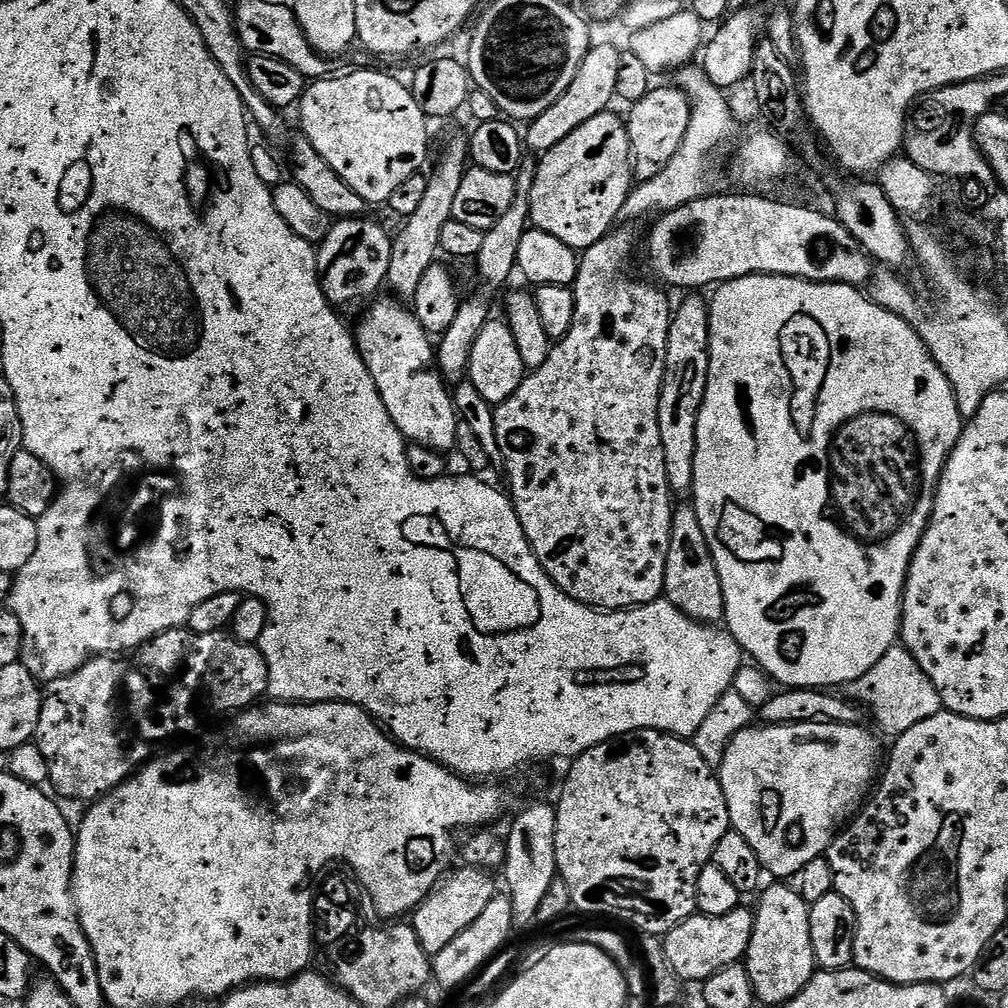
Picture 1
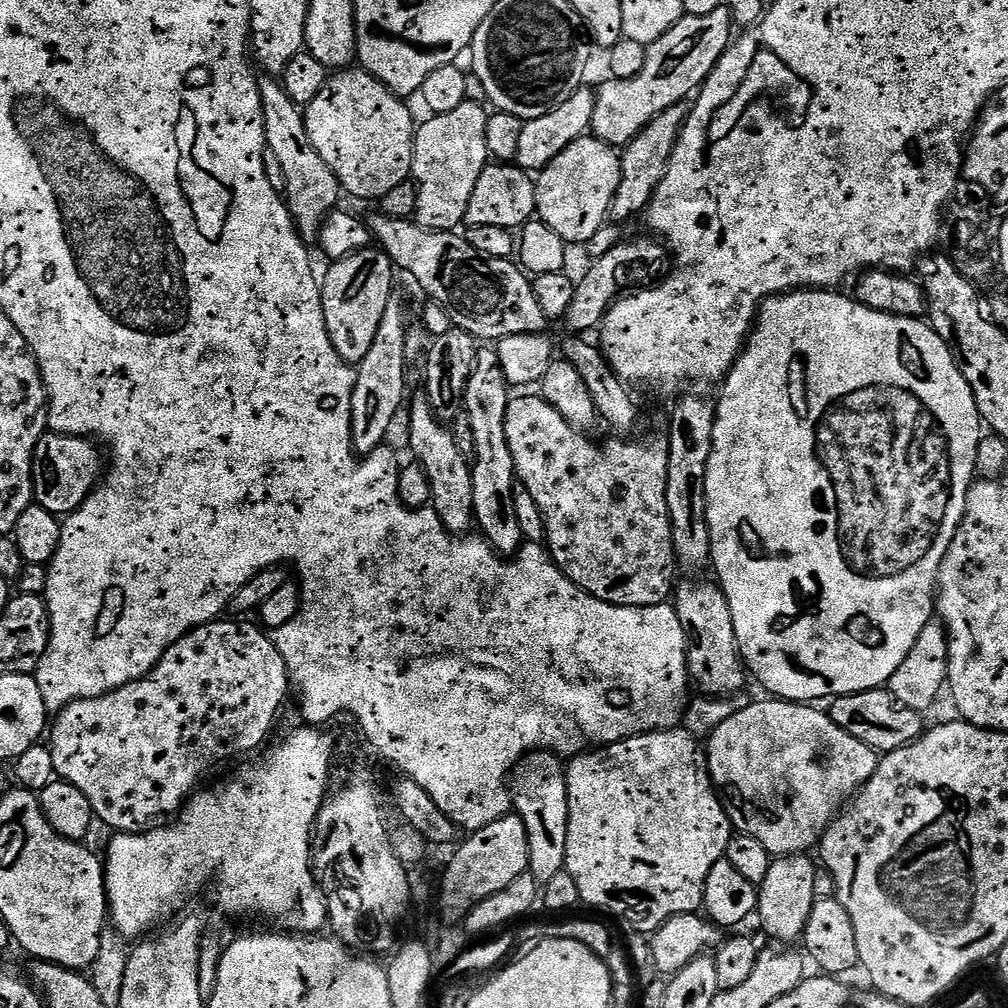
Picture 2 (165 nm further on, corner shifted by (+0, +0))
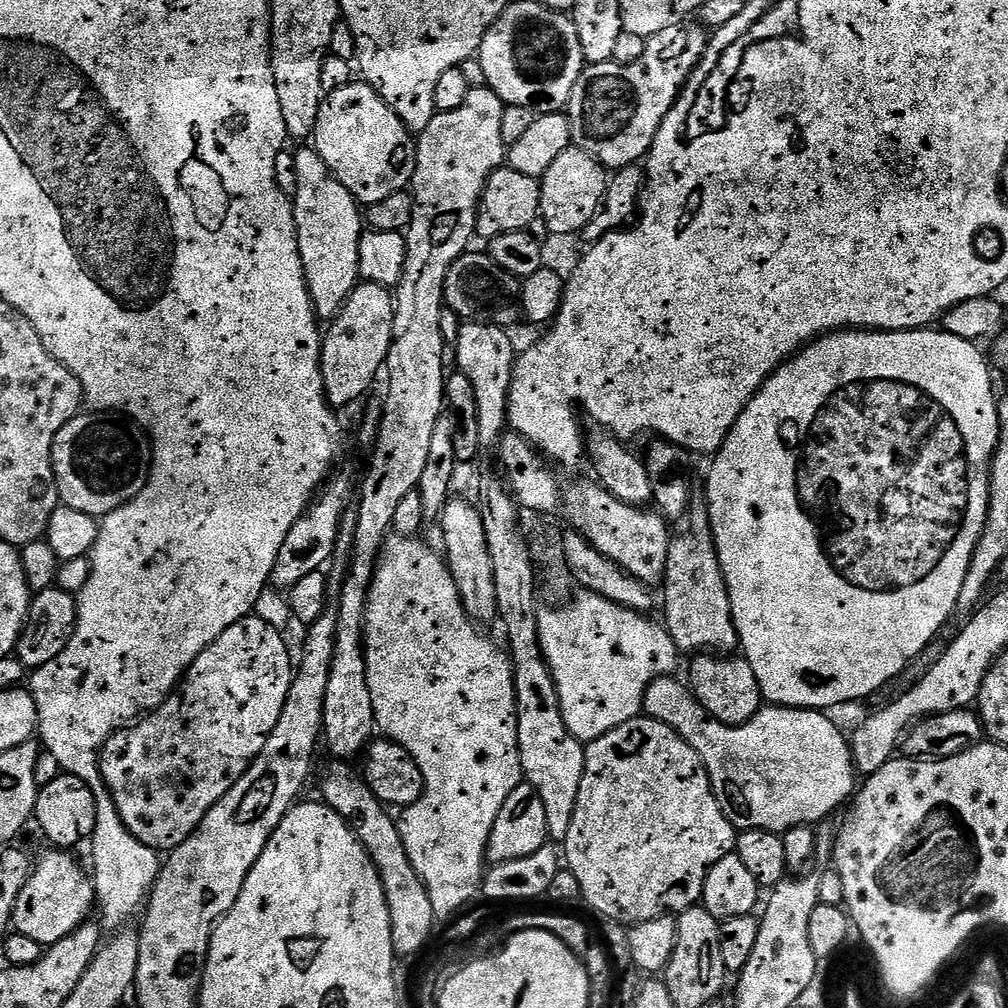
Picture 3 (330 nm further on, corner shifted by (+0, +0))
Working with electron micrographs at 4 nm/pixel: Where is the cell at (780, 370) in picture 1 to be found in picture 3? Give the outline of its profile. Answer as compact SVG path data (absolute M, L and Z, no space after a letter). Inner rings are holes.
M931 327L915 328L909 332L878 332L875 330L841 330L830 332L827 336L821 336L811 344L800 349L796 355L785 360L767 382L761 386L760 391L754 394L754 398L742 410L738 422L730 430L726 442L719 452L715 453L712 469L708 472L708 517L712 523L712 537L716 543L718 562L722 566L722 574L726 578L726 586L730 594L730 606L732 607L732 621L736 627L739 647L742 649L743 659L750 662L754 674L761 682L767 682L762 696L769 705L782 708L811 708L813 710L828 710L832 700L836 704L848 704L851 700L864 700L872 696L883 684L888 684L940 631L944 623L952 616L952 611L957 611L958 594L962 594L962 582L966 582L966 570L970 570L970 558L978 546L978 538L984 529L984 523L988 517L988 477L992 466L992 459L996 455L998 438L1000 437L1000 410L998 407L998 392L992 389L992 372L989 361L980 353L979 343L958 338L954 334L937 330Z

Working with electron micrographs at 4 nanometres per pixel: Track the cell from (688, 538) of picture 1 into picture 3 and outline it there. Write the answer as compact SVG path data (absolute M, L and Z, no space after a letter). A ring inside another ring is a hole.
M696 654L691 657L692 665L688 668L687 683L692 695L709 714L723 724L745 724L762 707L762 682L754 674L750 662L736 654Z

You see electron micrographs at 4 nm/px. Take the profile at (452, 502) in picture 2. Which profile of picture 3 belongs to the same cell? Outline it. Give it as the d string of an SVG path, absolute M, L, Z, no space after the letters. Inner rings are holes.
M449 499L447 506L440 512L438 523L440 523L440 532L444 535L442 555L454 578L454 586L458 586L458 594L462 598L462 606L469 620L480 626L490 623L491 620L495 621L498 613L494 594L494 562L490 562L490 546L486 542L486 530L482 526L479 507L475 503L467 504L464 500Z

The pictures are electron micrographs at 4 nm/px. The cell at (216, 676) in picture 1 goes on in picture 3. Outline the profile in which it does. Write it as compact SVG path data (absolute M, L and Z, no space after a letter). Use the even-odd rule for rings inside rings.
M255 615L234 622L234 626L227 628L218 639L210 642L210 646L206 646L206 650L202 650L202 654L198 654L198 658L188 667L174 692L169 694L151 712L141 716L127 728L120 728L104 744L103 750L100 751L100 773L105 786L108 787L114 798L114 804L122 822L126 822L126 830L130 830L130 834L134 834L134 838L138 838L138 842L150 846L155 852L161 854L173 852L178 846L182 846L182 842L186 842L186 838L190 838L190 834L194 834L194 830L202 822L202 818L206 818L206 814L210 814L212 807L232 789L234 782L238 782L238 778L242 778L242 774L246 774L248 767L256 761L262 746L266 746L266 738L270 738L274 726L278 726L278 717L282 715L282 706L286 706L286 694L292 685L294 656L293 653L292 656L288 653L288 644L284 641L284 637L286 636L283 631L267 625Z

